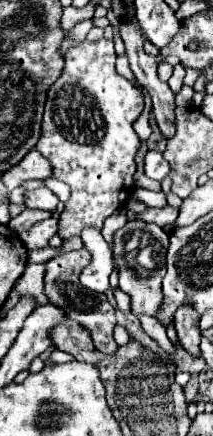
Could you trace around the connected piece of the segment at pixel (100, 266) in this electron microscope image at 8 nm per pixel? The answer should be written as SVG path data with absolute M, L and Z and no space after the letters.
M84 230L84 234L80 238L84 242L84 248L92 256L90 264L80 274L80 282L94 292L106 292L110 288L108 278L114 270L110 244L102 238L100 230Z

